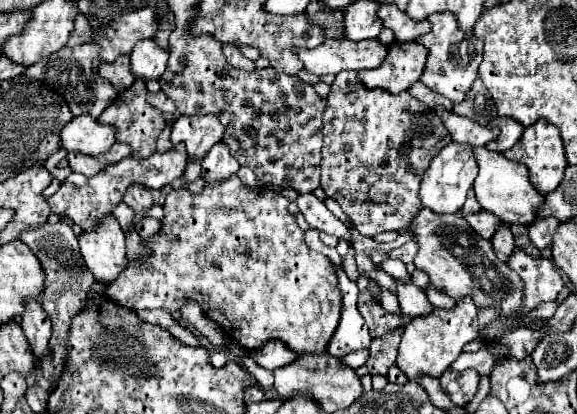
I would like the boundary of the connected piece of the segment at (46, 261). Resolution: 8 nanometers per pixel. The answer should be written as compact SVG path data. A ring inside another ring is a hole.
M47 221L47 223L43 223L43 227L23 233L19 239L23 239L31 247L33 255L39 257L39 263L45 271L45 287L43 287L41 305L53 323L53 335L51 335L51 355L47 355L47 359L39 359L39 361L41 361L45 379L57 381L57 377L63 369L69 323L85 305L87 291L95 283L95 277L91 275L91 271L87 271L87 265L83 263L83 257L79 253L79 245L77 245L77 237L69 223L65 223L65 221L49 223Z

